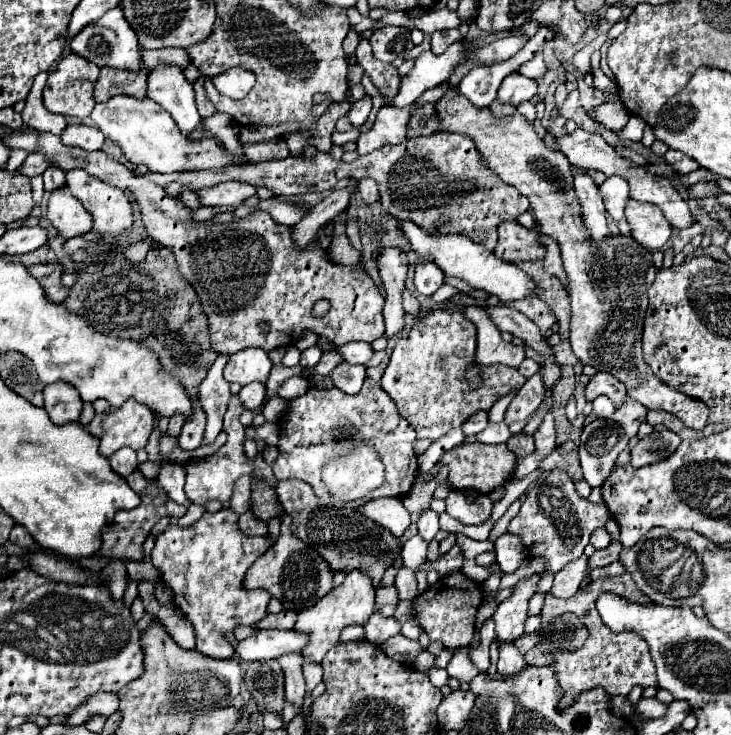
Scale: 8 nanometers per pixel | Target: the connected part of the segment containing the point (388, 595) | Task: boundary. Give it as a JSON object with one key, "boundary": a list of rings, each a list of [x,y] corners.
{"boundary":[[[394,586],[381,587],[376,590],[376,611],[378,611],[383,605],[393,604],[397,605],[399,597],[397,590]]]}

